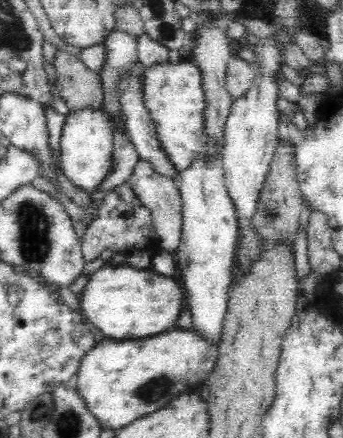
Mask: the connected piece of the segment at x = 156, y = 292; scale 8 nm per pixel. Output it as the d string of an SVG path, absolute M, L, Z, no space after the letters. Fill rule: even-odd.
M126 263L104 265L95 271L79 295L79 311L96 331L125 341L142 339L163 333L172 328L172 323L181 313L182 293L172 277L153 269L140 270Z

